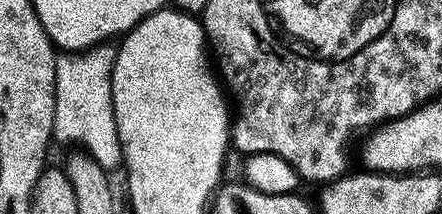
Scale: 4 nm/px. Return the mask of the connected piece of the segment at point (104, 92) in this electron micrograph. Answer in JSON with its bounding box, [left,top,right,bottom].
[55,44,125,172]

